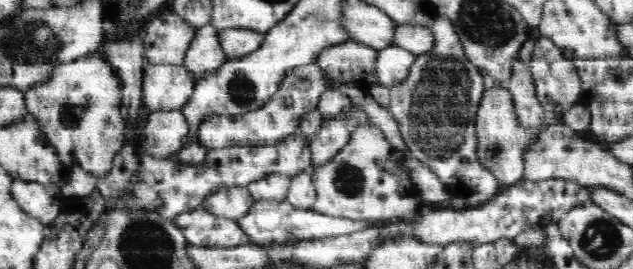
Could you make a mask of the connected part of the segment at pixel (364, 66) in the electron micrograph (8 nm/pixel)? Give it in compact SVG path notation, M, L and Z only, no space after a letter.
M349 40L342 45L324 49L314 63L331 79L352 84L362 91L369 91L378 83L376 79L378 51L366 44Z

